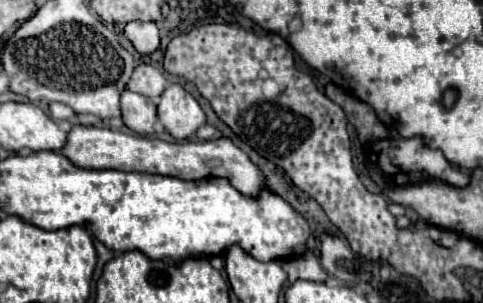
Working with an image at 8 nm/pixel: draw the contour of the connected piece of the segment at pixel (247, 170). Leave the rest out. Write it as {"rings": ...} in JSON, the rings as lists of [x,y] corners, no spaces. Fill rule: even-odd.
{"rings":[[[72,125],[66,137],[66,145],[58,151],[82,169],[118,169],[118,171],[140,171],[158,173],[180,179],[204,179],[204,177],[226,177],[244,195],[258,195],[266,179],[262,171],[238,149],[230,139],[220,137],[202,143],[166,143],[152,137],[128,135],[122,131]]]}

